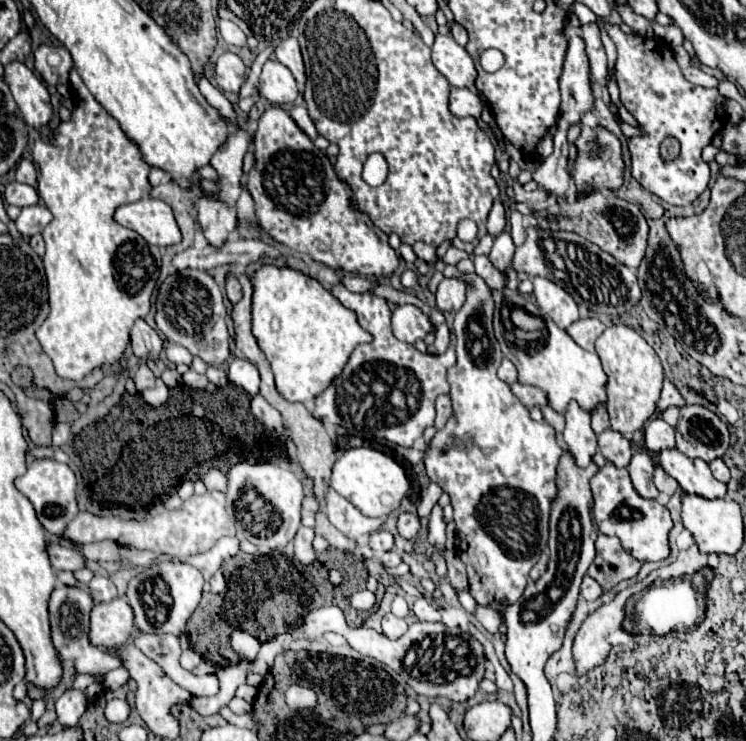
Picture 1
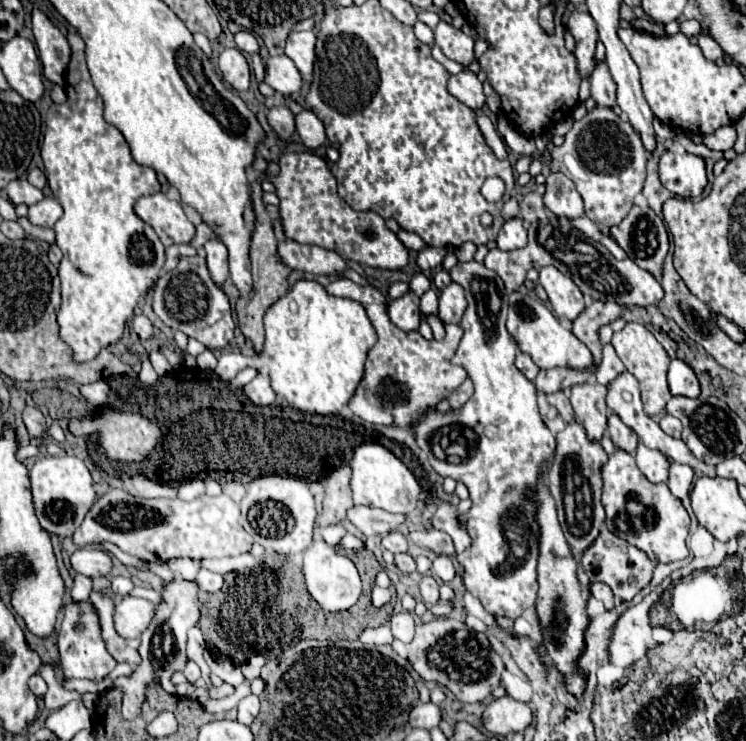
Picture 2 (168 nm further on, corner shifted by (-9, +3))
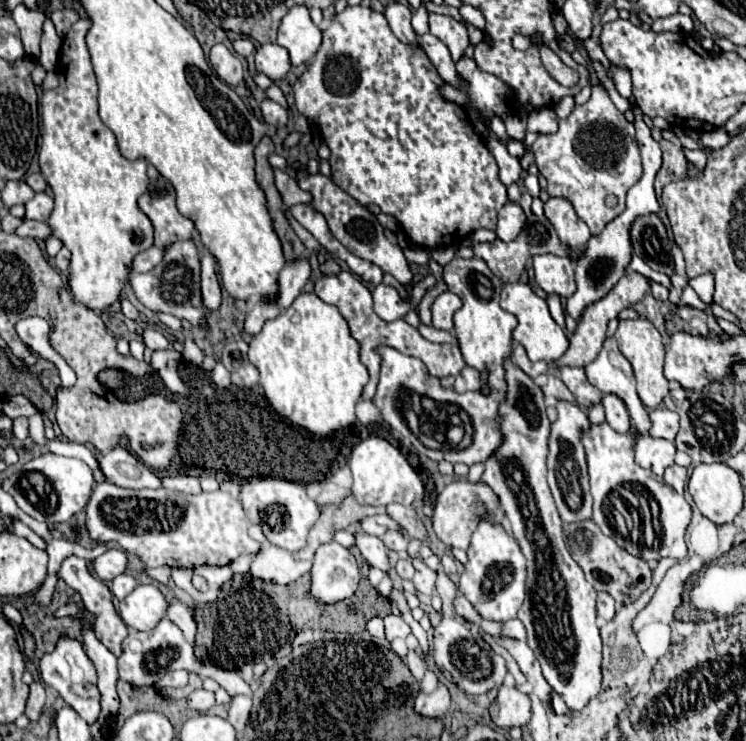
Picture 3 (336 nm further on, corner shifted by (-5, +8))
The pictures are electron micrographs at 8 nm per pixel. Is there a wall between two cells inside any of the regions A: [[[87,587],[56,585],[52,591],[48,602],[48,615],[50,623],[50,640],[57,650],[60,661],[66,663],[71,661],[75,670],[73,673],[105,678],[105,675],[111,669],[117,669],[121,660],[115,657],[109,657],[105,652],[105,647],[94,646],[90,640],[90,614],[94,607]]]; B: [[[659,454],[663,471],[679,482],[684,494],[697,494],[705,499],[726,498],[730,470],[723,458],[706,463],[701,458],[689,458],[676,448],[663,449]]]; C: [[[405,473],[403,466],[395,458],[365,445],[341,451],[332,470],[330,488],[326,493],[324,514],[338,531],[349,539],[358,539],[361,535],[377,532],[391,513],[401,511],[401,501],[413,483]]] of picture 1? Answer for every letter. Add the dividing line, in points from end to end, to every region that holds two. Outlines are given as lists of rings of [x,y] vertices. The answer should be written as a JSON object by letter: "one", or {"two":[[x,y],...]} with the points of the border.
{"A":"one","B":{"two":[[708,463],[712,474],[726,484]]},"C":{"two":[[330,488],[347,499],[362,514],[382,517],[384,519]]}}

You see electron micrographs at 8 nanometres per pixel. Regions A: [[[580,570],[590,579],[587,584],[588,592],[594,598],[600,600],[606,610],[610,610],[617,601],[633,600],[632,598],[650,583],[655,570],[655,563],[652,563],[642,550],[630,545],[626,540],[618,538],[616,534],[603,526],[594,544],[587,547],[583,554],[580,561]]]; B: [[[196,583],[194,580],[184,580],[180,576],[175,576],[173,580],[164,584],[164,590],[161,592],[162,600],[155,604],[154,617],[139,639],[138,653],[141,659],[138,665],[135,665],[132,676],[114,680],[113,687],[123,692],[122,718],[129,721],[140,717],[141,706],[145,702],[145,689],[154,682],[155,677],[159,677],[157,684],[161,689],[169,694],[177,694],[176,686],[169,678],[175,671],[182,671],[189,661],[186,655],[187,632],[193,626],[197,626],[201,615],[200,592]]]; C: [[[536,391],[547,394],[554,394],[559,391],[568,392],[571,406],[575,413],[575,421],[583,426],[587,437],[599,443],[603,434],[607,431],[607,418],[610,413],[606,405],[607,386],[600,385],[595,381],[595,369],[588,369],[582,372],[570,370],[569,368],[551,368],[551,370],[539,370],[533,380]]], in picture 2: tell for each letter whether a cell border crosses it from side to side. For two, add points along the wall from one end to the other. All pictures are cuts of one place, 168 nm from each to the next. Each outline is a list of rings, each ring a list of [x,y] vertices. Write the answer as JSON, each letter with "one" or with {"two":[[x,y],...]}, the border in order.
{"A":{"two":[[589,583],[591,581],[602,581],[617,600]]},"B":"one","C":{"two":[[594,381],[577,383],[569,392]]}}

